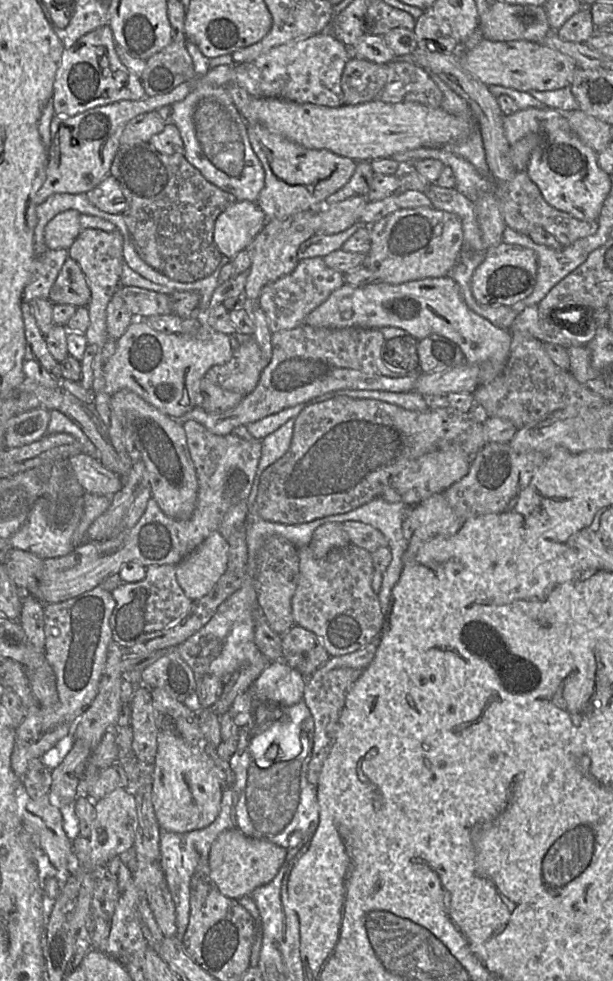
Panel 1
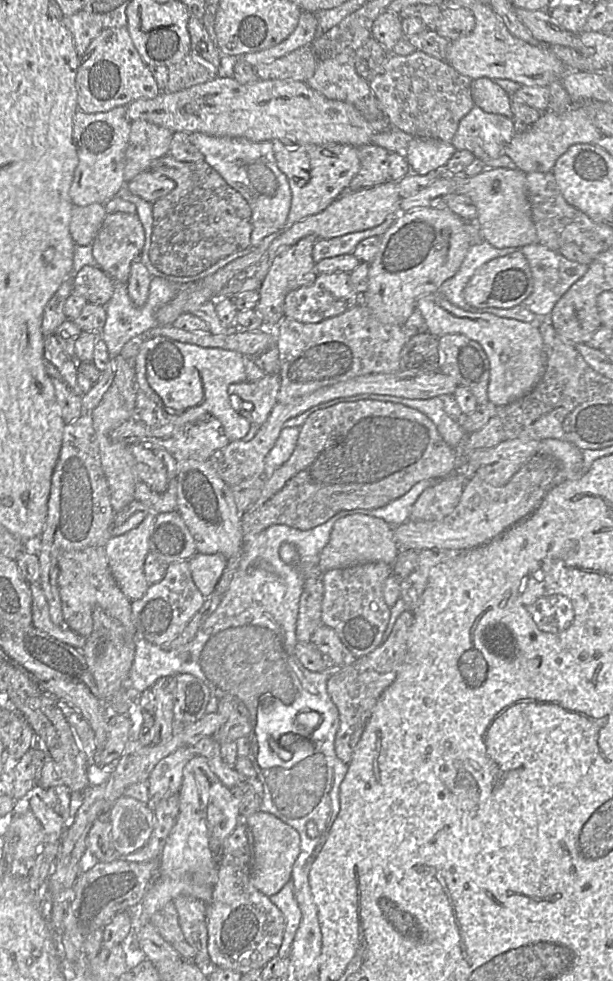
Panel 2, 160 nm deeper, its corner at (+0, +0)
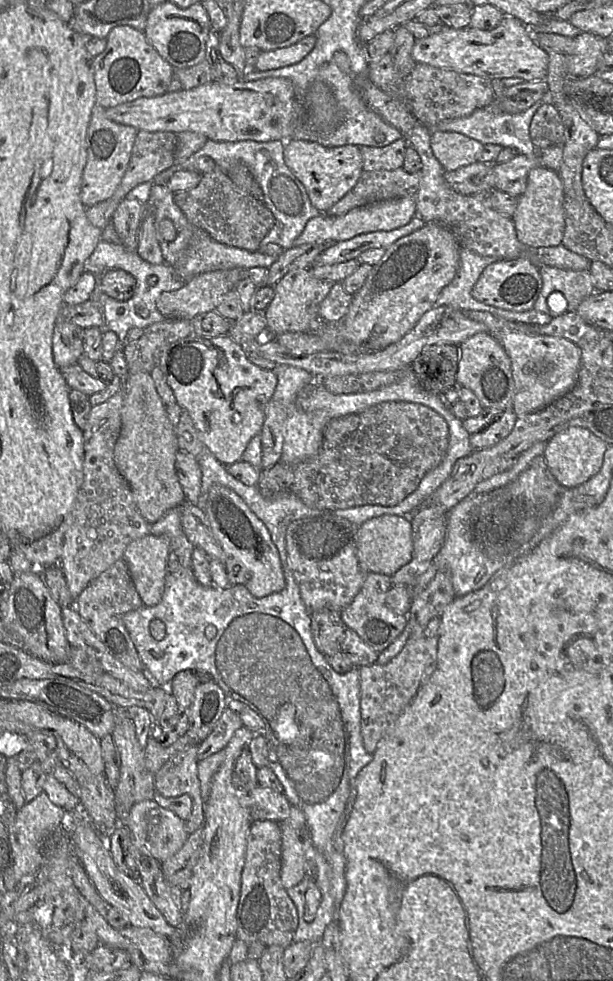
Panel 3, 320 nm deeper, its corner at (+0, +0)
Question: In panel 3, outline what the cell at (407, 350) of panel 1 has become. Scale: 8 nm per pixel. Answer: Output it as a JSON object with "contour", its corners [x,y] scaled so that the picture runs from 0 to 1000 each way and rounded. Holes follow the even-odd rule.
{"contour":[[[705,352],[693,355],[667,374],[695,399],[726,404],[747,393],[744,381],[749,365],[749,352]]]}

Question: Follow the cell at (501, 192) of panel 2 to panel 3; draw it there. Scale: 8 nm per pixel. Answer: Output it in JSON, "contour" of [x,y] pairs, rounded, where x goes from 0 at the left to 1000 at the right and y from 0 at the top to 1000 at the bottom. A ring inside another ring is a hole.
{"contour":[[[887,170],[869,171],[861,177],[858,193],[847,200],[843,212],[834,221],[845,245],[871,253],[914,250],[922,233],[920,202],[918,187],[907,174]]]}

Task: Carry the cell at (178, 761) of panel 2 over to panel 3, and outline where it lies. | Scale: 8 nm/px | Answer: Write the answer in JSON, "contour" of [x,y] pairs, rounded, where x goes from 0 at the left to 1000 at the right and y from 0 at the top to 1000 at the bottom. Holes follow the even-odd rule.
{"contour":[[[369,723],[346,746],[321,759],[321,773],[325,776],[365,764],[382,747],[396,739],[390,727]]]}

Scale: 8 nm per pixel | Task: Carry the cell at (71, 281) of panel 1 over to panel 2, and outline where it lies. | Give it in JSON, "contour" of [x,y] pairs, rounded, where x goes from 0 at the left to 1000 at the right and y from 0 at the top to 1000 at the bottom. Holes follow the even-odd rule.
{"contour":[[[135,271],[119,282],[117,299],[137,303],[144,309],[170,312],[183,303],[188,287],[158,271]]]}

